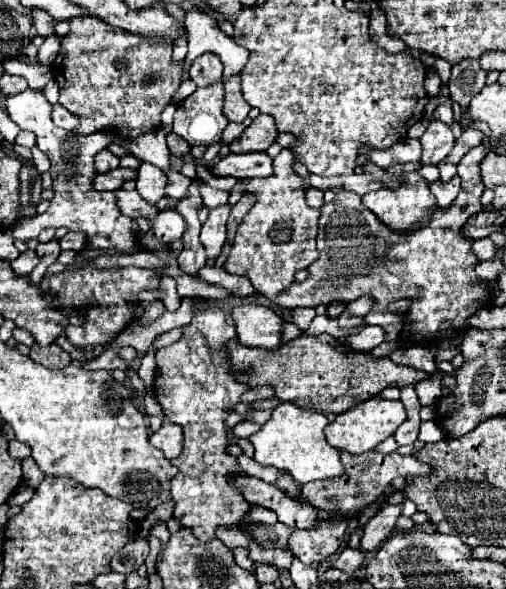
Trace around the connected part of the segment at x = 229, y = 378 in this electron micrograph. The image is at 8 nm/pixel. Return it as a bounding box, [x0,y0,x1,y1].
[153,305,253,543]

